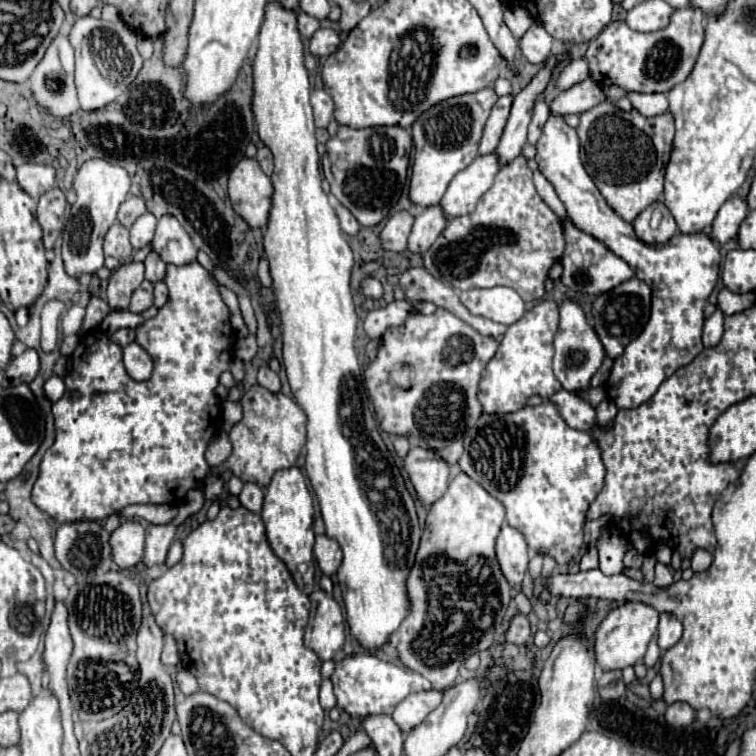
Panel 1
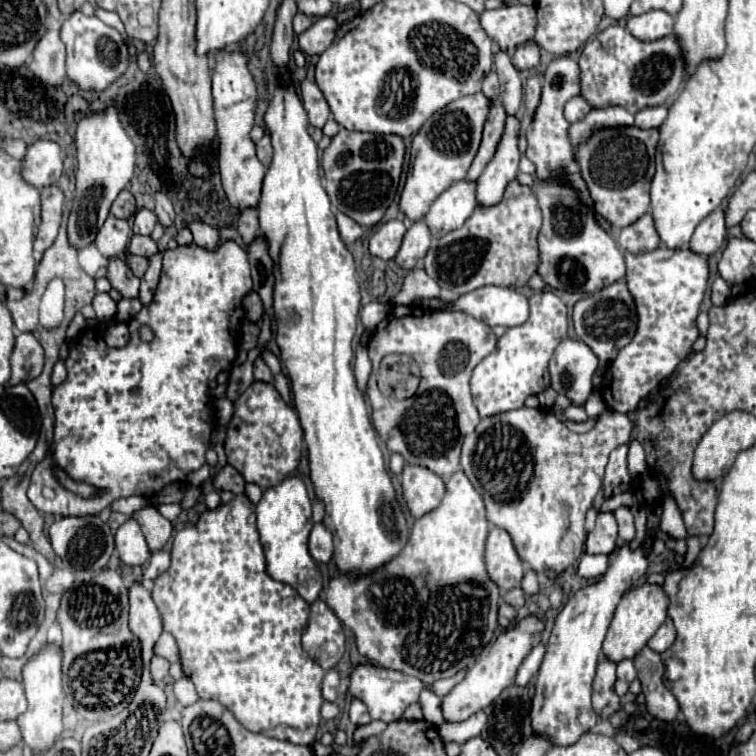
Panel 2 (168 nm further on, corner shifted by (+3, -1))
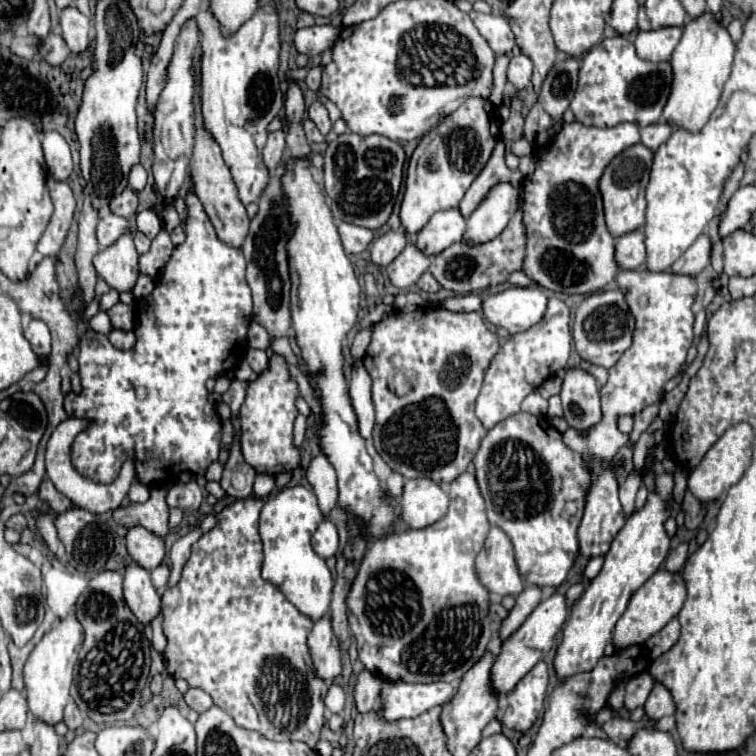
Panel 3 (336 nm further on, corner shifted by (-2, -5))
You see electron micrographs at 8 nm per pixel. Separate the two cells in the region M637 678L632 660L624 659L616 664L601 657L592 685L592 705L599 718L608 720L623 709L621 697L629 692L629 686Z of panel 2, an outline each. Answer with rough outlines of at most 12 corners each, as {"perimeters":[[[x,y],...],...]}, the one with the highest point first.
{"perimeters":[[[601,657],[592,685],[592,705],[608,720],[623,709],[615,691],[616,663]],[[632,660],[616,664],[615,691],[623,697],[637,678]]]}

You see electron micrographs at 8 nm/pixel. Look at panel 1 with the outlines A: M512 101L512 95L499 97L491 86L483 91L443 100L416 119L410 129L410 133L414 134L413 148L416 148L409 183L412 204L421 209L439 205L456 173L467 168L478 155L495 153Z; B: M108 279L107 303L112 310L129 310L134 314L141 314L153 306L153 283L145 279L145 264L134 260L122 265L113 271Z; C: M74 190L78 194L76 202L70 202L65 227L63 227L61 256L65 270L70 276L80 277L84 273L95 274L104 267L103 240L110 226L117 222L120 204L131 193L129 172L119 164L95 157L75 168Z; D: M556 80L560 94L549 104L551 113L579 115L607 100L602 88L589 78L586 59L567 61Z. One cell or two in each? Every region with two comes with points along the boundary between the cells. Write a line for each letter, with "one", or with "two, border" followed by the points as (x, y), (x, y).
A: two, border (499, 97), (491, 107), (490, 113), (486, 118), (477, 149), (478, 154)
B: two, border (145, 279), (131, 292), (128, 308)
C: one
D: two, border (588, 78), (586, 77), (567, 90), (560, 92)

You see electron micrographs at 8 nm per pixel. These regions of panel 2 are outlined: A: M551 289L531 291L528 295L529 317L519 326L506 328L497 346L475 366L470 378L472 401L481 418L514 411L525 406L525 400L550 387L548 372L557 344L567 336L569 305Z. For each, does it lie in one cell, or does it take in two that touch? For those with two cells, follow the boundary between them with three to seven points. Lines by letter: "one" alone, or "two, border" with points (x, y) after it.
A: one

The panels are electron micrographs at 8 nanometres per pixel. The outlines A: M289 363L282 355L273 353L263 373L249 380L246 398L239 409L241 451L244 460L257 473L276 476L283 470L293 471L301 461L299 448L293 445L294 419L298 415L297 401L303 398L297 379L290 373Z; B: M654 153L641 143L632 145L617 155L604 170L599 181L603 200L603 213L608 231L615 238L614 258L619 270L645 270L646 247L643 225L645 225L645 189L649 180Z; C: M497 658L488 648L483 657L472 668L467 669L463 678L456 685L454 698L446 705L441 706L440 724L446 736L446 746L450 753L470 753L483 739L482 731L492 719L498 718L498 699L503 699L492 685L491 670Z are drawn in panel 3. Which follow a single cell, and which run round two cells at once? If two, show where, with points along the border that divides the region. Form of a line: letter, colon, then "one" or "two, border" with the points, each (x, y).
A: one
B: two, border (642, 230), (639, 228), (631, 230), (615, 238)
C: one

